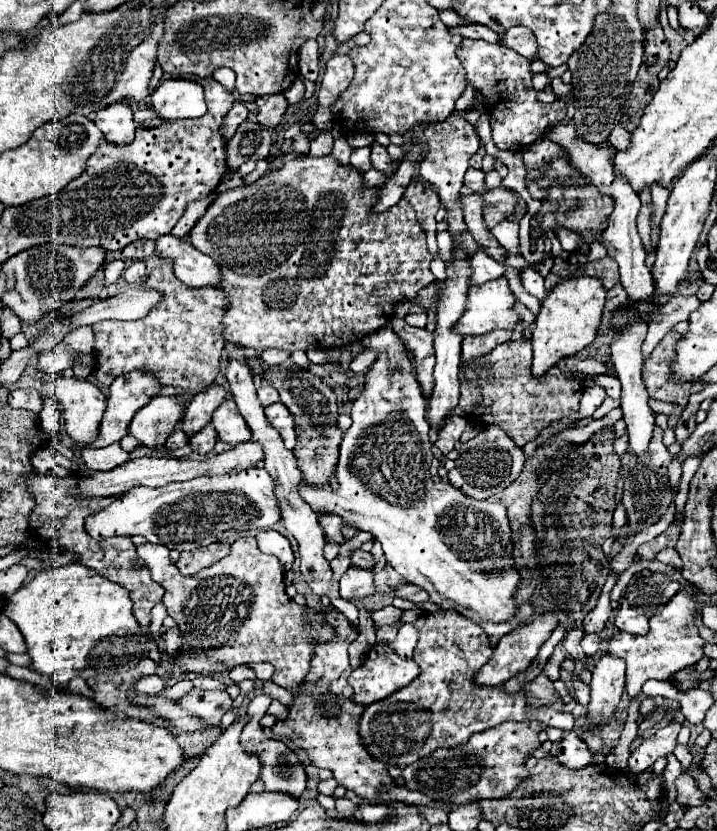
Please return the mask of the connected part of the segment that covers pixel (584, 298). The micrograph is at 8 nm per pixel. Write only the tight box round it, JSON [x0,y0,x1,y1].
[532,277,606,377]

